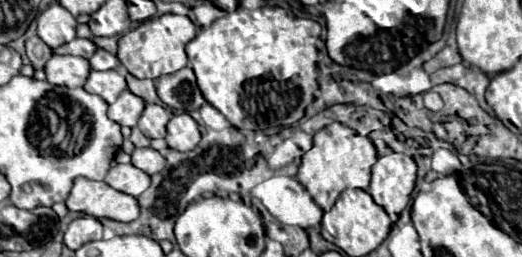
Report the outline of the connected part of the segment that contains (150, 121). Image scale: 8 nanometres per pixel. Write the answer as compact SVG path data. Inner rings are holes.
M145 105L145 111L139 119L139 129L145 137L149 139L157 139L157 137L165 137L165 127L171 119L171 111L167 111L161 105Z

